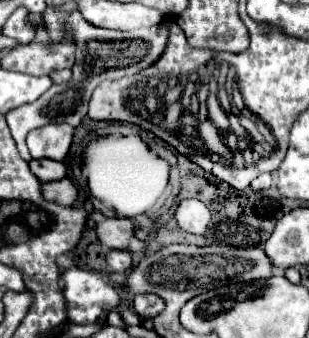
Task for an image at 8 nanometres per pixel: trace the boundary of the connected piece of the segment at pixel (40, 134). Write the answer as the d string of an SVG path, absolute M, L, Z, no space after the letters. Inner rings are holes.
M47 124L29 132L27 146L35 160L51 158L63 162L71 148L73 134L75 128L69 124Z

